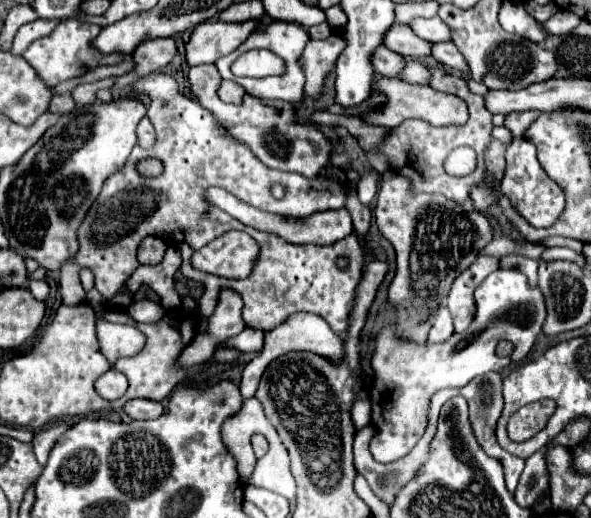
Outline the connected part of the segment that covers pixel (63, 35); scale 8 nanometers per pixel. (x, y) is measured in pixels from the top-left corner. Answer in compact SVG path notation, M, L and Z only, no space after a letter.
M74 18L62 20L52 30L52 34L34 40L28 46L28 50L22 54L22 58L34 68L34 72L38 74L38 78L42 82L46 82L48 86L56 86L56 84L60 84L60 82L64 82L68 78L82 76L82 74L86 74L90 70L96 70L100 66L114 66L114 64L120 64L120 62L128 60L128 56L122 54L122 52L98 54L98 50L92 48L92 40L100 34L100 30L102 30L100 26L88 24L88 22L82 22L82 20L74 20Z

